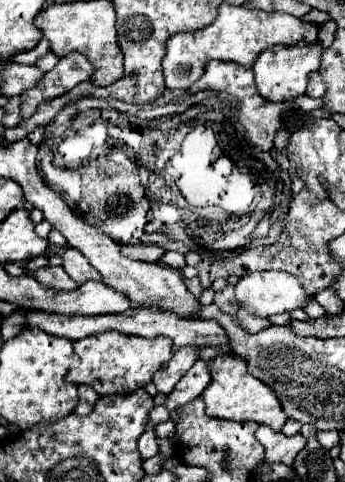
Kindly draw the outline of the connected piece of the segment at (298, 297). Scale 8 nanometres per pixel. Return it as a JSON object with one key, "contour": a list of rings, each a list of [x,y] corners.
{"contour":[[[260,271],[236,283],[238,307],[258,317],[286,313],[302,307],[310,299],[296,277],[280,271]]]}

